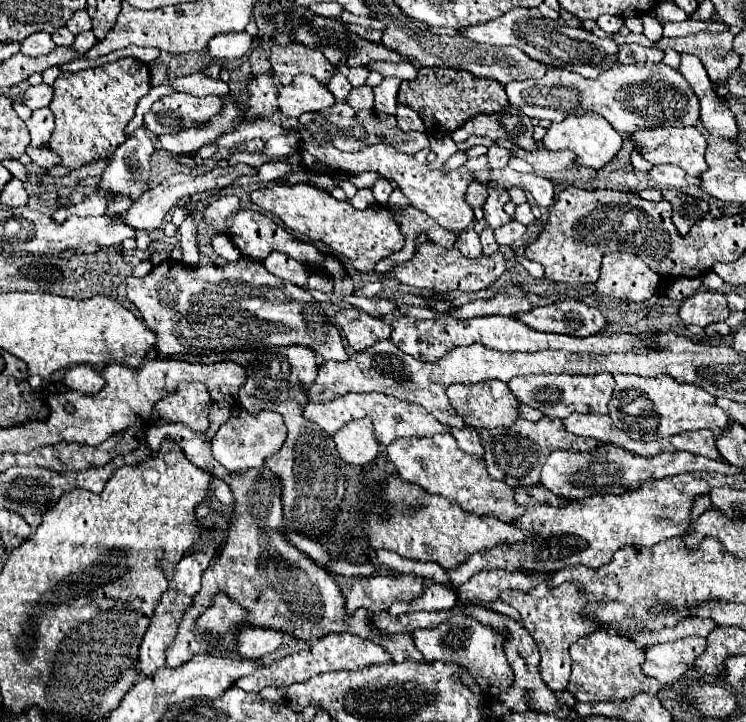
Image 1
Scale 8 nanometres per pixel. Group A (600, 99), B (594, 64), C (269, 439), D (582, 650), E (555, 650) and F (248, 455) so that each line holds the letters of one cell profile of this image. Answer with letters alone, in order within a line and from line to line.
A
B
C F
D
E

